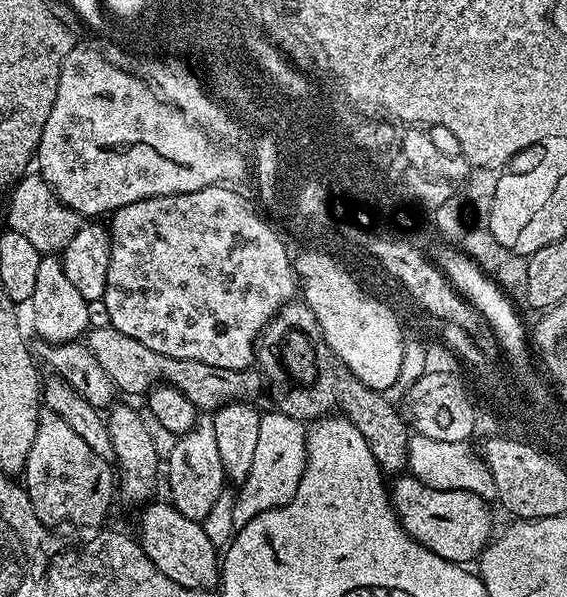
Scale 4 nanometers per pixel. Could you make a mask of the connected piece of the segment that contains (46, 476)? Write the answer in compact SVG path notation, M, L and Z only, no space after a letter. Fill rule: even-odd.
M52 413L40 414L37 437L33 437L33 449L29 449L21 483L35 516L52 529L66 519L71 523L84 523L90 529L98 528L111 507L111 498L117 495L117 475L112 464L97 457L68 422Z

